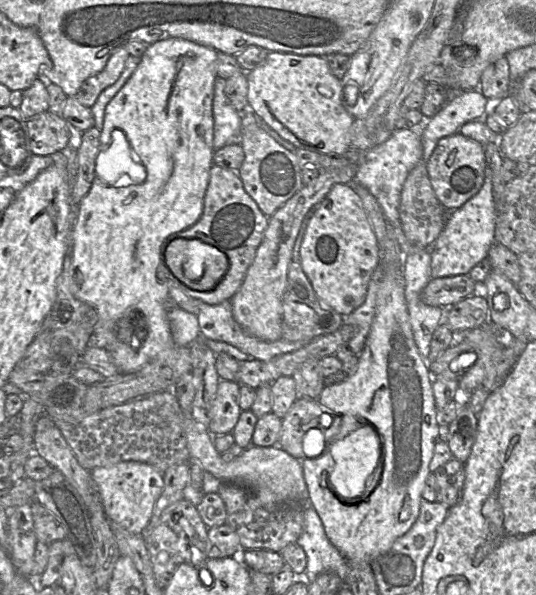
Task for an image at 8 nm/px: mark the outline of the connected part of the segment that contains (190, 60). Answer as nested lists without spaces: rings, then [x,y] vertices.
[[[168,38],[152,43],[148,45],[145,53],[141,56],[141,62],[133,75],[108,103],[105,109],[104,126],[100,135],[100,150],[106,150],[110,146],[113,130],[121,130],[129,142],[132,154],[136,154],[138,161],[145,167],[146,179],[143,183],[133,184],[127,187],[113,187],[95,176],[89,192],[83,197],[76,208],[72,233],[73,276],[71,291],[75,297],[89,303],[98,312],[99,319],[94,327],[94,332],[90,336],[90,346],[97,346],[107,350],[122,374],[139,371],[153,361],[160,353],[176,346],[171,333],[167,316],[168,312],[164,308],[164,301],[167,297],[170,297],[169,289],[172,287],[172,281],[170,280],[171,269],[164,261],[165,241],[170,235],[193,226],[200,219],[204,210],[204,197],[210,181],[210,171],[214,165],[213,99],[214,85],[217,79],[217,56],[218,52],[215,49],[183,38]]]

